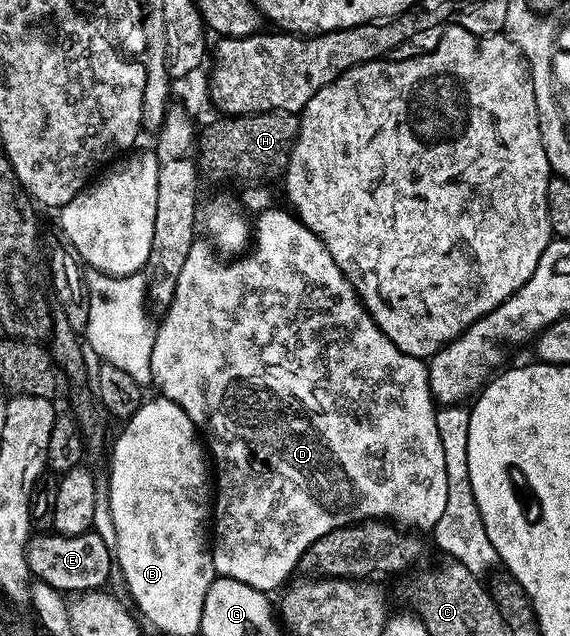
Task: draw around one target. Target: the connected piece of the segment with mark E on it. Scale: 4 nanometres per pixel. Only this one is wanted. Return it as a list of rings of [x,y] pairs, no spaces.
[[[35,532],[27,539],[27,569],[36,579],[47,582],[55,590],[68,592],[86,592],[106,587],[107,577],[113,574],[113,550],[108,539],[100,534],[56,534],[54,532]]]

